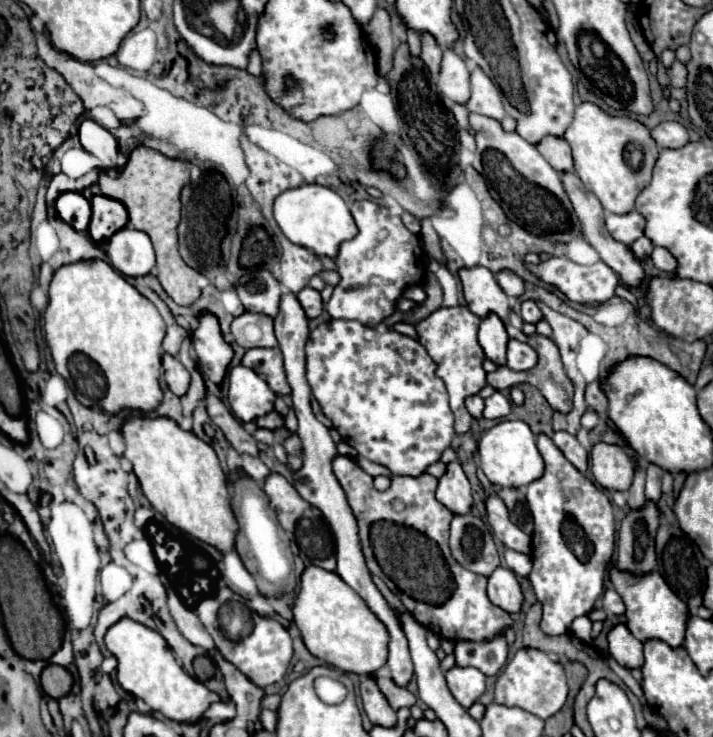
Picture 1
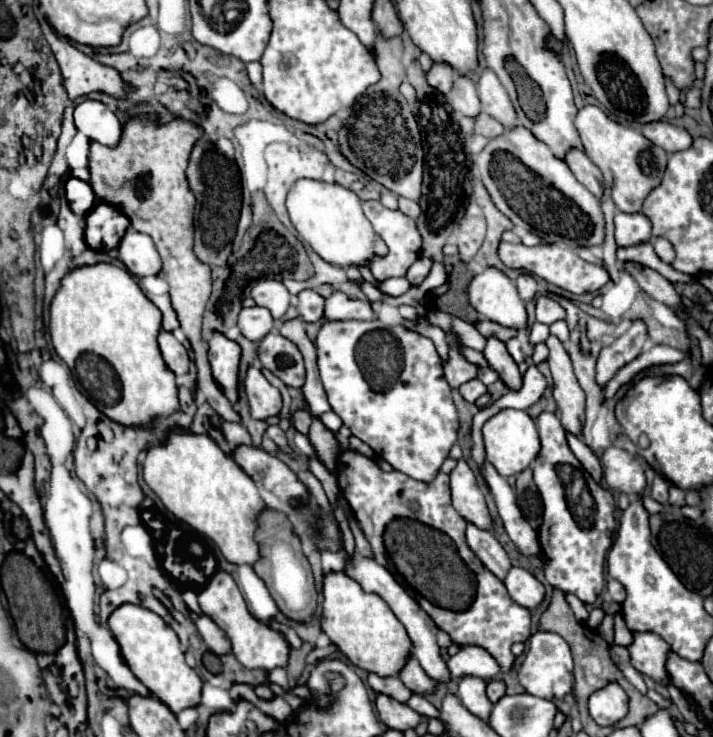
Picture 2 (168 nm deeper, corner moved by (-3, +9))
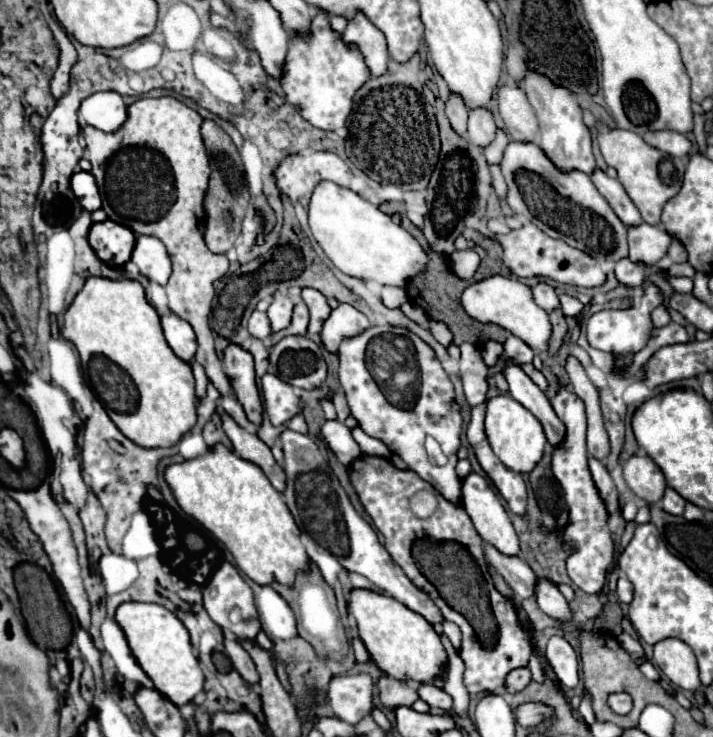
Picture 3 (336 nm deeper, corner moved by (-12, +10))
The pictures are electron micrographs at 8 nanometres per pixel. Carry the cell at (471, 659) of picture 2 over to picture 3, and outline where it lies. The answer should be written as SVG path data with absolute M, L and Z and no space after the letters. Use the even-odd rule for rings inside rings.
M420 684L418 686L418 696L432 708L442 708L442 710L452 710L452 698L442 690L432 684Z

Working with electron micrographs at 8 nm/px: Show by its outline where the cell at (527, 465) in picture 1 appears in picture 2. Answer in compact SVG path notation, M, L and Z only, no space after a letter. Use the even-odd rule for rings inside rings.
M503 409L497 415L493 415L483 425L483 441L485 441L487 461L503 477L517 475L523 469L527 469L535 461L535 455L539 455L539 447L541 447L535 421L525 411L517 411L517 409Z

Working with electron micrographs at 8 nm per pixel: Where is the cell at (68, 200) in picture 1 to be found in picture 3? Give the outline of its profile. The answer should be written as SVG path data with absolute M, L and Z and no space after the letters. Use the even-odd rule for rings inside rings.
M84 170L76 172L76 174L72 176L72 182L70 182L70 184L72 184L72 190L74 190L74 194L76 194L76 198L80 200L80 204L82 204L84 210L94 212L94 210L100 208L100 204L102 204L100 192L98 192L96 180L92 178L90 172L84 172Z

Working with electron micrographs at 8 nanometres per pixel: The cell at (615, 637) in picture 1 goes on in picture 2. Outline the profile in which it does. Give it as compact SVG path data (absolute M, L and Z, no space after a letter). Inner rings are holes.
M633 633L633 643L627 647L631 665L661 685L669 683L665 675L665 657L669 649L671 647L655 633Z

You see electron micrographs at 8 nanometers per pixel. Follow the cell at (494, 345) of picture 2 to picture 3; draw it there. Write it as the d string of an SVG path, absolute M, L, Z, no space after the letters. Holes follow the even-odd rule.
M506 360L504 376L510 386L510 396L542 422L548 444L552 444L552 448L560 446L560 438L564 438L564 422L556 418L556 412L552 410L546 394L522 372L522 368L514 360Z

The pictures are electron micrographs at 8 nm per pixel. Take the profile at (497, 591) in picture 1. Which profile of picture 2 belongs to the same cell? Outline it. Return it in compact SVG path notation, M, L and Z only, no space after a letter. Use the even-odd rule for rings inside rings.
M511 567L511 571L507 573L503 583L505 583L505 589L511 595L511 599L515 603L519 603L521 607L535 609L545 597L543 585L529 571L525 571L521 567Z

